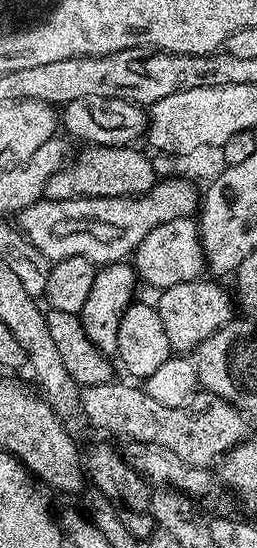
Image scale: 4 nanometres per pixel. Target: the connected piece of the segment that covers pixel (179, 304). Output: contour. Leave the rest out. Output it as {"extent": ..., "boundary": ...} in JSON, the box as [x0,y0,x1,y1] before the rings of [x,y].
{"extent":[155,279,235,355],"boundary":[[[198,279],[196,281],[188,281],[187,283],[175,283],[175,287],[167,287],[160,290],[158,301],[155,301],[155,308],[159,319],[163,319],[163,328],[167,331],[167,339],[171,343],[174,351],[181,355],[189,355],[196,350],[199,343],[203,343],[203,339],[207,339],[215,331],[219,331],[229,321],[234,320],[233,305],[235,309],[235,297],[232,292],[229,293],[216,280]]]}

